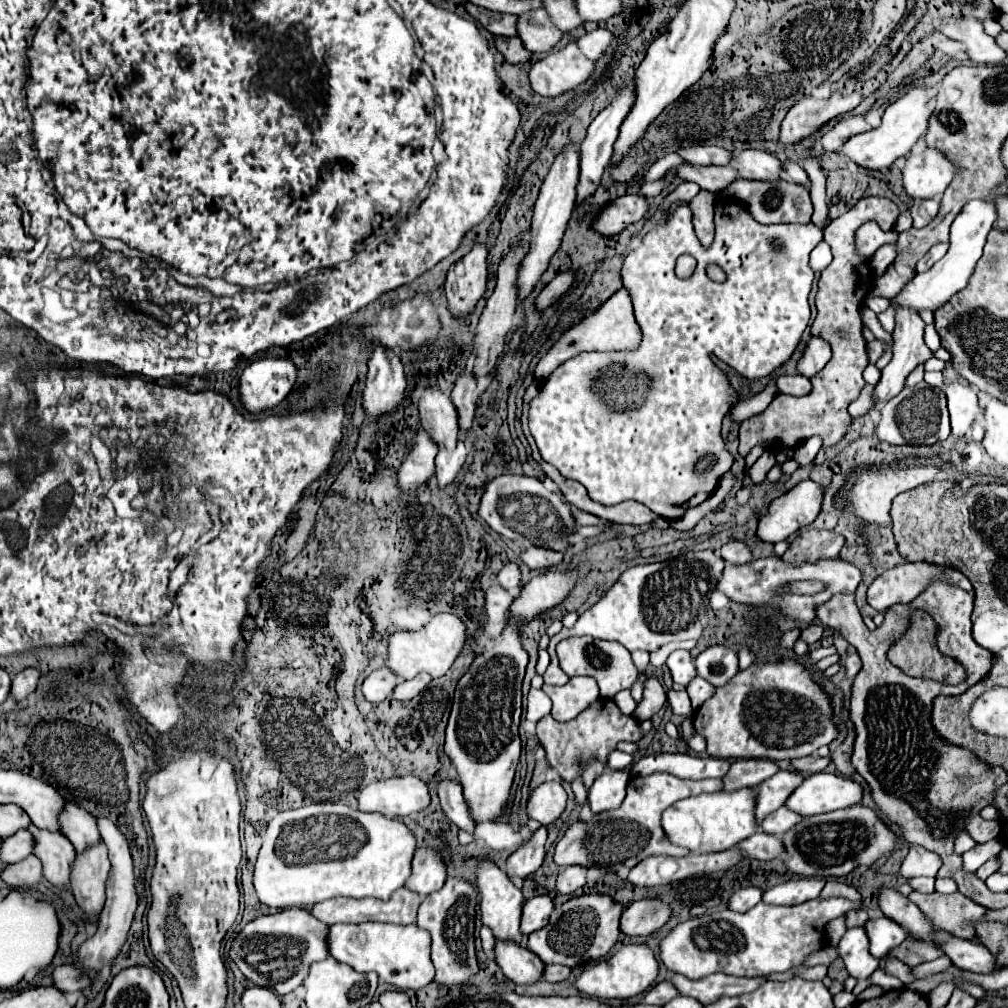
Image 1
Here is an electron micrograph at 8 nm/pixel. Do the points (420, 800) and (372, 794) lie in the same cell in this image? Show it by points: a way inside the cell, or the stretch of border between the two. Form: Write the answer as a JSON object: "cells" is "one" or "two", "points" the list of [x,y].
{"cells":"one","points":[[396,796]]}

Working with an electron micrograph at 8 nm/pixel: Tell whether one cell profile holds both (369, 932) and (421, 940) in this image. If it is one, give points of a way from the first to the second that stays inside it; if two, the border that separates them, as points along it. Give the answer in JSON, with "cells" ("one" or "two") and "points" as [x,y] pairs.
{"cells":"one","points":[[395,952]]}

